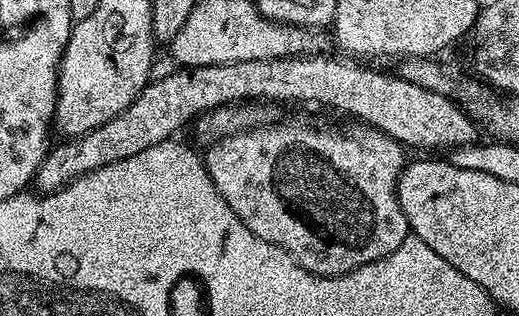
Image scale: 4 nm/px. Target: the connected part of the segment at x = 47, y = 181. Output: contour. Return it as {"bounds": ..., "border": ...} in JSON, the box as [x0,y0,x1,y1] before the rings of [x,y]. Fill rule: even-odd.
{"bounds":[33,53,477,193],"border":[[[320,53],[318,55],[294,55],[288,59],[254,59],[253,61],[237,61],[236,63],[218,63],[217,65],[209,65],[208,67],[177,69],[171,75],[160,75],[152,78],[147,86],[144,87],[143,92],[133,101],[133,105],[129,105],[129,109],[117,113],[117,117],[113,117],[113,121],[105,121],[105,125],[101,125],[97,129],[93,129],[84,135],[76,135],[68,138],[66,141],[63,141],[63,144],[61,144],[60,147],[57,147],[57,145],[52,146],[49,152],[47,152],[47,156],[41,161],[40,167],[35,172],[33,187],[36,187],[36,189],[34,188],[34,190],[39,193],[59,191],[65,185],[72,183],[77,177],[81,177],[85,173],[93,173],[93,169],[101,169],[105,165],[113,165],[117,161],[125,161],[125,157],[133,157],[137,153],[141,153],[153,145],[168,142],[172,137],[178,136],[175,134],[177,134],[187,122],[188,126],[192,121],[198,119],[200,115],[205,115],[209,111],[221,109],[226,105],[233,105],[242,101],[251,101],[247,99],[277,99],[279,101],[288,99],[291,103],[320,103],[323,107],[332,107],[335,111],[345,111],[347,114],[353,115],[355,118],[360,119],[358,121],[360,124],[374,127],[375,130],[385,133],[389,137],[393,137],[398,143],[402,143],[404,148],[411,149],[411,147],[416,147],[416,149],[419,150],[419,153],[443,153],[439,151],[450,153],[454,151],[456,147],[468,147],[471,143],[476,142],[477,135],[475,135],[475,131],[477,132],[477,124],[475,120],[455,102],[454,98],[437,93],[433,89],[421,89],[421,85],[413,85],[413,81],[405,81],[397,73],[386,75],[385,72],[374,71],[371,67],[358,67],[358,65],[355,64],[358,62],[352,61],[350,58],[342,58],[343,59],[334,59],[334,57],[331,56],[331,53]]]}

